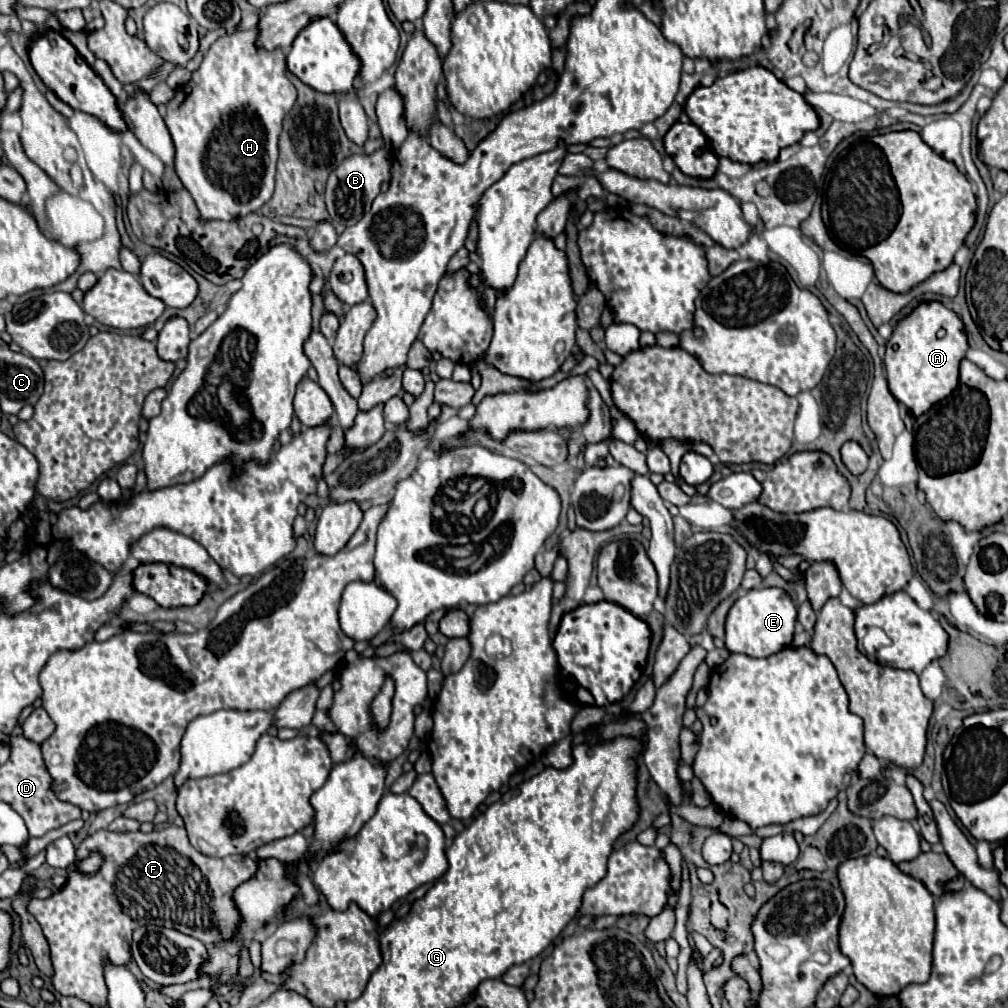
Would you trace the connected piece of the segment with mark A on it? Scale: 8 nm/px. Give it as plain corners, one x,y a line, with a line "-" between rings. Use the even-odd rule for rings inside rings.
940,302
920,304
910,316
900,320
892,338
886,344
886,378
892,396
904,404
910,414
922,416
936,402
950,396
958,386
958,366
966,356
968,340
962,320
-
938,330
944,330
944,338
938,338

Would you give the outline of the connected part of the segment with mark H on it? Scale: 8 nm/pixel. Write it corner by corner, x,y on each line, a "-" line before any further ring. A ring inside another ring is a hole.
250,28
250,30
242,30
236,34
226,34
220,36
210,48
208,54
204,54
204,60
200,64
200,68
192,74
190,80
190,94
186,96
186,100
182,104
168,104
168,116
166,116
166,126
170,130
170,136
174,140
174,148
176,148
176,174
182,180
184,188
190,192
190,196
194,198
202,220
234,220
240,216
246,216
250,212
260,210
274,192
274,174
276,174
276,162
278,162
278,136
282,132
282,120
284,116
294,108
296,104
296,88
294,84
288,80
286,76
286,54
282,48
274,48
274,50
266,50
262,46
258,46
260,38
260,30
258,28

